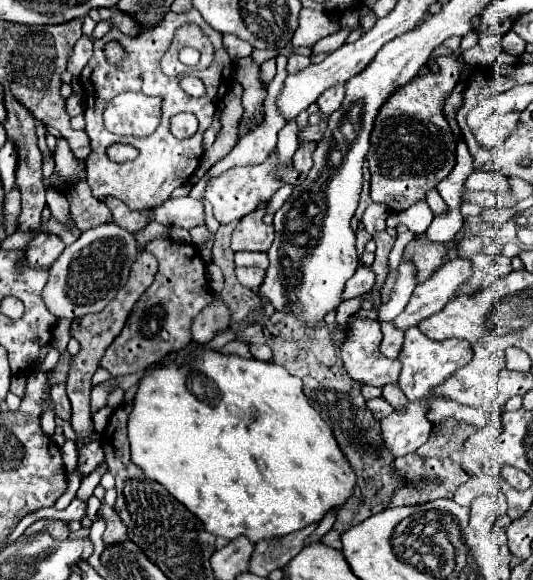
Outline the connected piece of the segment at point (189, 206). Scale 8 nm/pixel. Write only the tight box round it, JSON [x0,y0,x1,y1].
[150,196,204,228]

